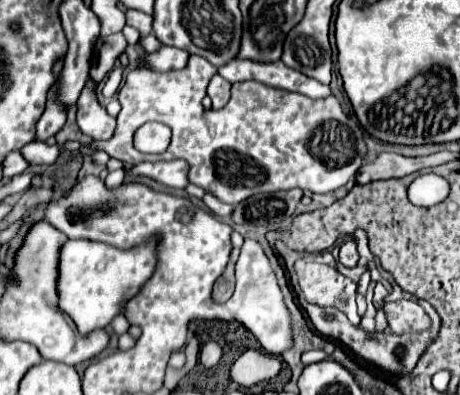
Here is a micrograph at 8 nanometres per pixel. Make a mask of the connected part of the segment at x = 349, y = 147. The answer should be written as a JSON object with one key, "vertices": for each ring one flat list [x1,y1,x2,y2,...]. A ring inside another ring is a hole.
{"vertices":[[192,55,188,65,180,71,158,73,150,69,130,69,124,85,118,89,122,111,118,113,116,135,110,141,92,143,92,147,104,149,110,157,116,157,128,165,138,165,142,161,168,161,178,157,186,159,190,163,190,183,196,183,206,191,214,191,214,195,220,201,230,205,238,205,238,201,244,201,254,193,268,193,294,187,308,189,312,193,328,193,346,185,350,177,354,177,358,169,364,165,364,157,368,153,364,135,350,133,348,115,342,111,334,95,328,99,310,99,300,93,272,89,258,81,240,81,232,85,232,97,224,109,204,109,202,99,207,95,207,86,216,72,215,66,198,55],[148,121,158,121,172,129,172,143,160,155,140,153,132,145,136,129]]}

